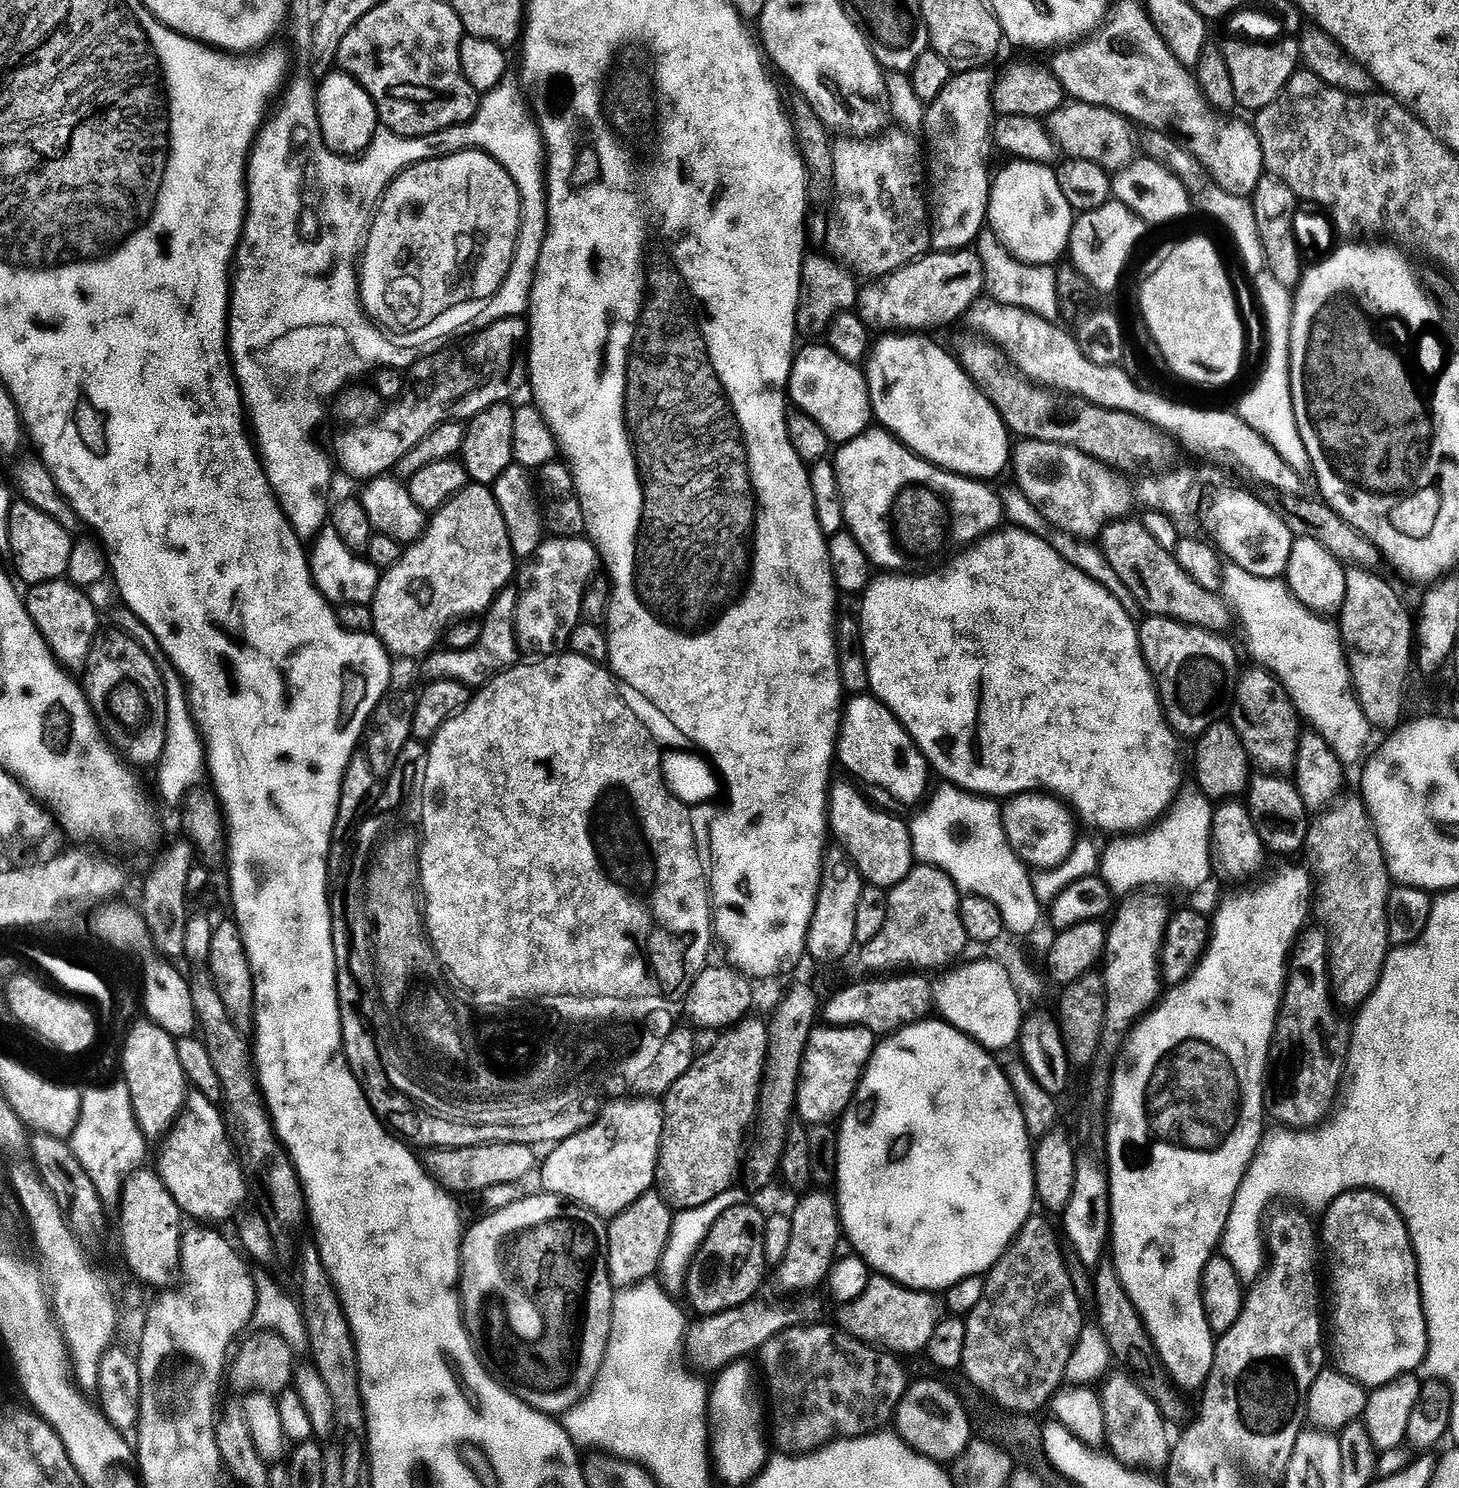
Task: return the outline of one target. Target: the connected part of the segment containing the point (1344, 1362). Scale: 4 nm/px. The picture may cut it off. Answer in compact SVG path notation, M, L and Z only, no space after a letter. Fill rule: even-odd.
M1360 1189L1354 1192L1347 1192L1344 1195L1340 1195L1337 1200L1335 1200L1332 1204L1329 1204L1327 1208L1324 1209L1322 1213L1322 1219L1324 1219L1324 1229L1321 1227L1318 1232L1319 1239L1322 1241L1322 1252L1328 1255L1328 1288L1326 1284L1326 1292L1332 1295L1332 1320L1330 1316L1330 1356L1336 1359L1336 1364L1334 1364L1335 1371L1340 1372L1343 1376L1348 1376L1354 1382L1358 1382L1359 1384L1363 1384L1365 1389L1371 1390L1374 1388L1380 1388L1384 1384L1388 1384L1394 1378L1398 1378L1399 1376L1407 1376L1409 1374L1415 1373L1417 1369L1423 1365L1424 1355L1428 1352L1428 1327L1426 1326L1426 1318L1424 1317L1424 1303L1422 1302L1422 1298L1420 1297L1420 1270L1416 1266L1416 1251L1412 1249L1412 1239L1410 1238L1410 1234L1406 1230L1406 1222L1403 1218L1398 1214L1398 1210L1393 1204L1389 1202L1385 1196L1381 1195L1379 1192L1372 1192L1368 1189Z

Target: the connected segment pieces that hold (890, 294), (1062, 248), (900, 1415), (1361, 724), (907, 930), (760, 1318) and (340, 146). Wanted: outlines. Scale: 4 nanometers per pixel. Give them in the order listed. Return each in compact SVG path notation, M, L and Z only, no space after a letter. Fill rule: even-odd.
M972 250L933 251L888 276L881 276L865 284L868 285L859 289L854 311L869 330L873 333L880 332L876 334L924 334L929 331L927 328L944 328L947 324L954 323L959 316L960 319L967 317L972 305L981 299L985 291L983 263Z
M1013 159L1000 173L995 173L992 182L992 193L988 199L987 227L991 229L1000 240L1005 250L1015 260L1028 265L1055 265L1055 260L1068 251L1068 243L1072 237L1074 213L1070 202L1062 195L1058 187L1058 178L1055 171L1047 164L1035 164L1029 160Z
M920 1380L917 1384L915 1381L909 1387L896 1407L894 1428L908 1447L941 1466L958 1459L974 1439L972 1423L968 1421L964 1404L951 1387L947 1388L936 1380Z
M1235 566L1225 567L1222 595L1244 623L1244 632L1248 635L1248 648L1252 651L1255 663L1269 671L1288 692L1292 704L1296 707L1301 721L1310 723L1311 731L1321 736L1333 754L1346 766L1361 763L1360 755L1374 735L1374 729L1360 708L1360 699L1352 688L1352 675L1348 669L1348 659L1344 656L1344 645L1340 638L1340 629L1331 619L1310 611L1297 598L1283 579L1267 580L1258 578L1246 570Z
M931 864L913 867L912 872L906 874L906 878L902 878L902 882L895 884L888 892L886 926L882 926L878 938L859 949L861 966L868 972L890 972L894 968L910 964L917 964L920 968L940 968L939 970L955 965L959 961L956 959L970 948L966 926L962 926L960 917L961 895L956 883L940 868L933 868Z
M808 1300L797 1308L772 1308L767 1312L760 1302L744 1304L741 1308L731 1308L722 1314L714 1314L697 1319L696 1325L689 1327L686 1332L686 1360L689 1365L697 1368L695 1371L719 1373L728 1367L748 1358L748 1355L759 1353L770 1338L788 1328L803 1325L811 1316L816 1316L820 1308L814 1301ZM688 1352L688 1356L687 1356ZM700 1371L700 1372L699 1372Z
M334 70L321 79L317 89L316 107L323 142L338 156L359 157L367 151L379 131L379 116L373 99L356 79L339 70Z

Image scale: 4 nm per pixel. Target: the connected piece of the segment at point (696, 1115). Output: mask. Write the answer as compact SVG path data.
M752 1019L717 1035L720 1037L717 1038L716 1045L704 1057L700 1056L694 1066L682 1074L663 1097L664 1129L660 1135L655 1187L661 1199L673 1210L706 1206L710 1198L722 1194L737 1181L738 1171L742 1166L742 1153L746 1148L746 1137L756 1117L760 1083L764 1079L764 1062L768 1057L768 1027L764 1022Z

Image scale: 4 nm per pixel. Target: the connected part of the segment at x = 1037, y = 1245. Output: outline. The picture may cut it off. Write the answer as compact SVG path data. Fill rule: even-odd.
M1044 1214L1029 1216L1020 1235L1012 1241L992 1271L987 1273L982 1298L978 1298L978 1306L974 1306L974 1310L964 1320L966 1350L962 1365L963 1379L1008 1412L1036 1414L1039 1408L1047 1409L1053 1403L1053 1397L1065 1383L1064 1375L1070 1354L1074 1354L1076 1343L1080 1341L1082 1330L1086 1327L1086 1312L1075 1294L1077 1281L1068 1273L1068 1264L1060 1249L1061 1237L1057 1225L1055 1228L1047 1219L1051 1220Z

